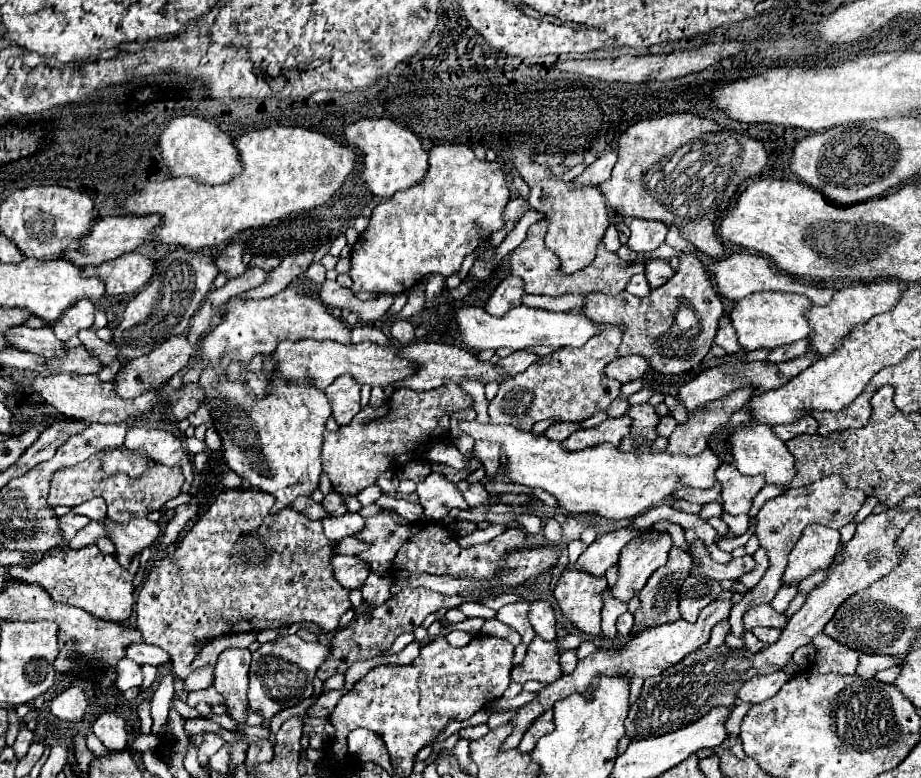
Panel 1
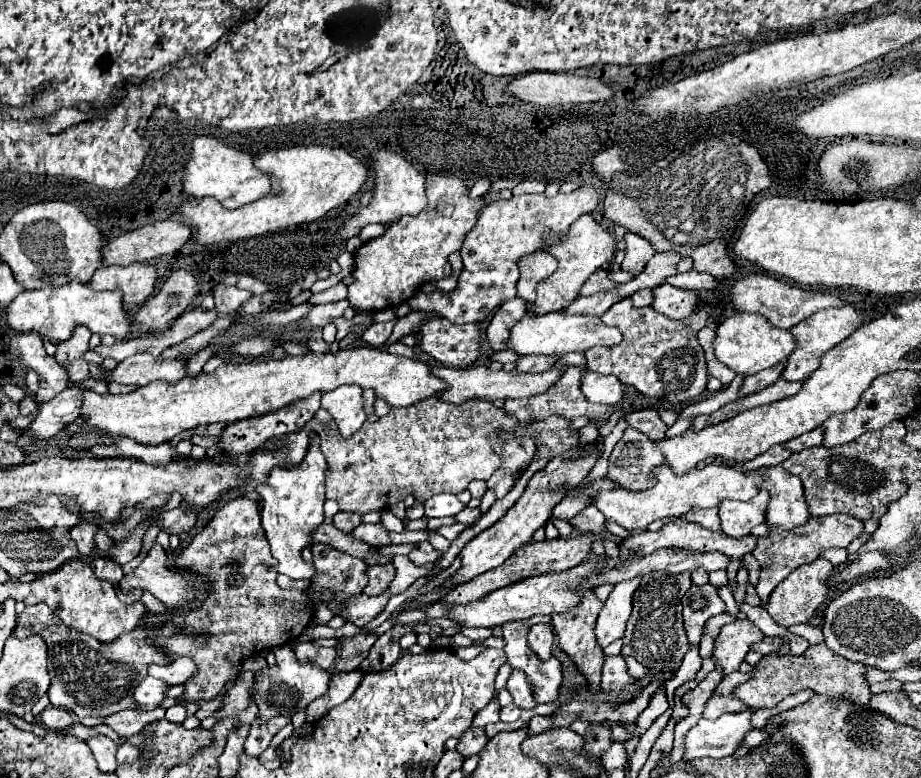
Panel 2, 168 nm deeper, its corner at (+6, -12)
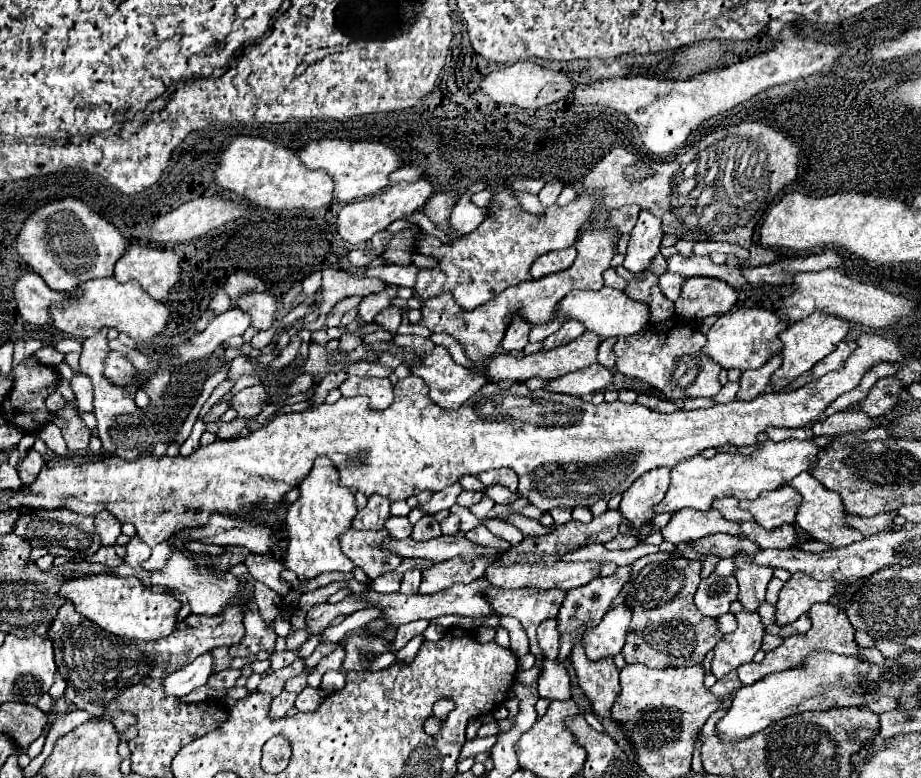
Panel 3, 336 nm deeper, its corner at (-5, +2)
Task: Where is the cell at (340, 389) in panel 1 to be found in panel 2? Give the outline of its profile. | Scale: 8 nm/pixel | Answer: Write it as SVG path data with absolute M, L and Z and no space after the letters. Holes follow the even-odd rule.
M344 385L324 393L322 407L334 417L344 437L354 435L366 421L364 403L362 403L362 387L356 387L356 385Z

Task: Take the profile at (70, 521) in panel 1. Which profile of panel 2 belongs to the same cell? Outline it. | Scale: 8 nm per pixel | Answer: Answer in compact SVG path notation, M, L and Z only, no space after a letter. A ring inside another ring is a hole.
M78 523L76 527L72 527L72 539L78 545L78 551L82 557L90 557L96 543L94 543L94 533L96 533L96 525L94 523Z

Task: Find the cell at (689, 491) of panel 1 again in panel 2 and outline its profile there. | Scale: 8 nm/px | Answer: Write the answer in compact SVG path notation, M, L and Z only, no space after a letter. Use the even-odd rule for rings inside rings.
M692 509L692 511L688 511L686 519L688 519L688 521L696 521L696 523L700 523L700 525L706 527L706 529L722 531L722 529L720 529L718 509Z

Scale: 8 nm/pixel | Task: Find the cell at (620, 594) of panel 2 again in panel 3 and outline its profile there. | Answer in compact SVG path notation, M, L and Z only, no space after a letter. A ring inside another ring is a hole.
M619 603L613 609L609 609L603 621L583 639L587 657L597 661L603 657L617 655L625 645L629 623L631 623L631 609L627 609L627 605Z

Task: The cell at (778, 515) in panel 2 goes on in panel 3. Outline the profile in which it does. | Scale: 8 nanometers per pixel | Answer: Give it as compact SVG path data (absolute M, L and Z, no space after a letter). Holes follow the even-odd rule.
M799 473L795 479L789 481L789 485L793 489L797 489L797 493L803 497L799 509L797 509L797 525L803 529L803 531L809 531L813 539L817 541L823 541L823 543L829 543L833 547L843 547L843 545L851 545L855 541L861 541L863 535L859 531L853 531L849 527L843 527L843 503L841 503L841 497L835 493L835 491L829 491L825 489L811 473Z

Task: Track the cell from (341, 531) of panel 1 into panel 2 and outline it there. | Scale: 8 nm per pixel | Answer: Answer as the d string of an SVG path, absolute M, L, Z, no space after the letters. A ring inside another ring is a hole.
M360 525L356 527L356 531L352 531L352 535L356 539L362 539L366 543L372 543L374 547L382 547L382 545L390 545L390 537L384 525Z

